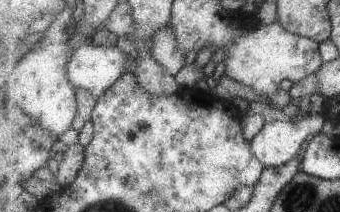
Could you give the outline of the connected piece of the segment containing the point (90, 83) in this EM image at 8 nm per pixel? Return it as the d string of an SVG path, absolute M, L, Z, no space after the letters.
M79 43L68 63L68 79L76 89L86 89L99 99L127 72L128 58L116 44L105 47Z

